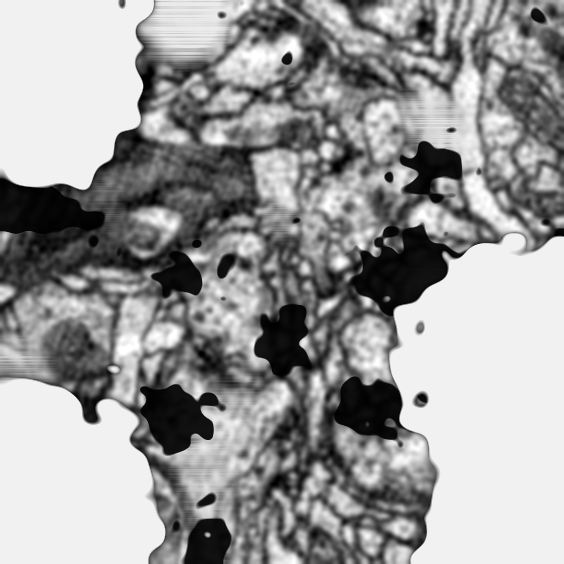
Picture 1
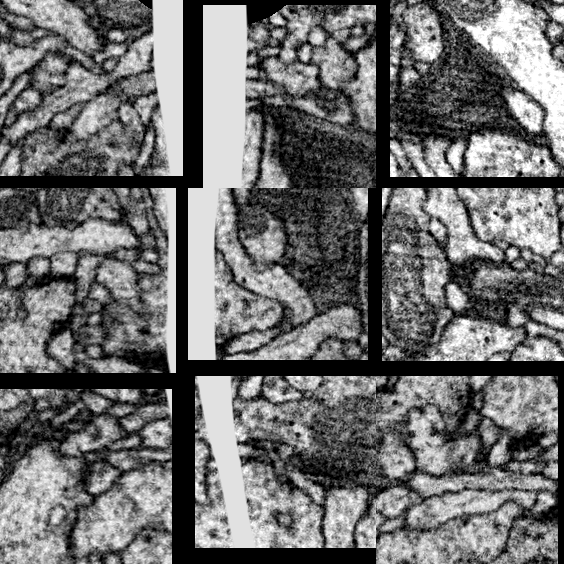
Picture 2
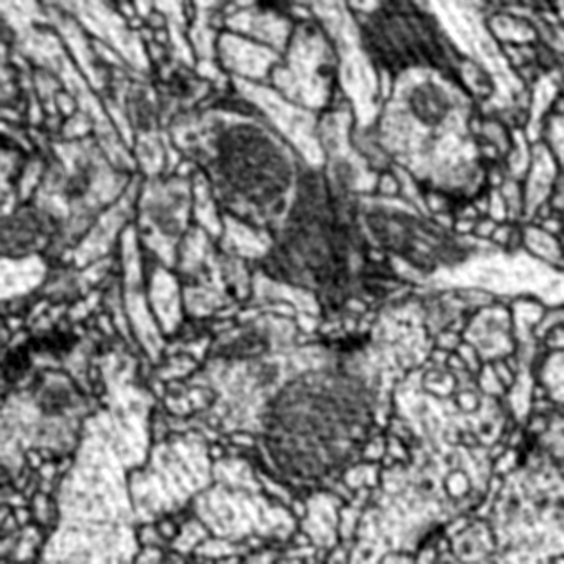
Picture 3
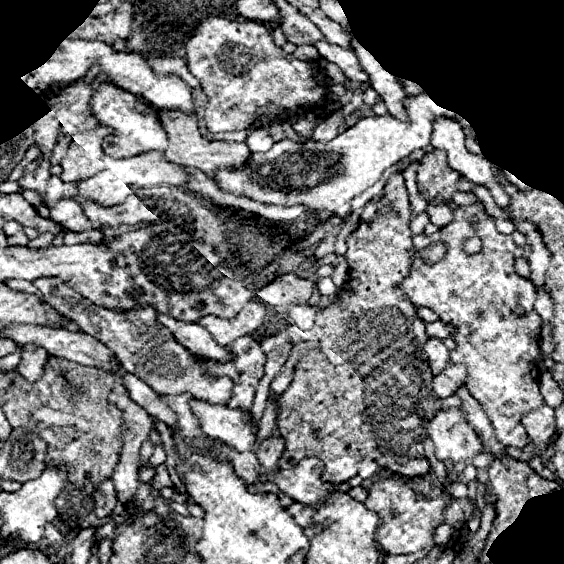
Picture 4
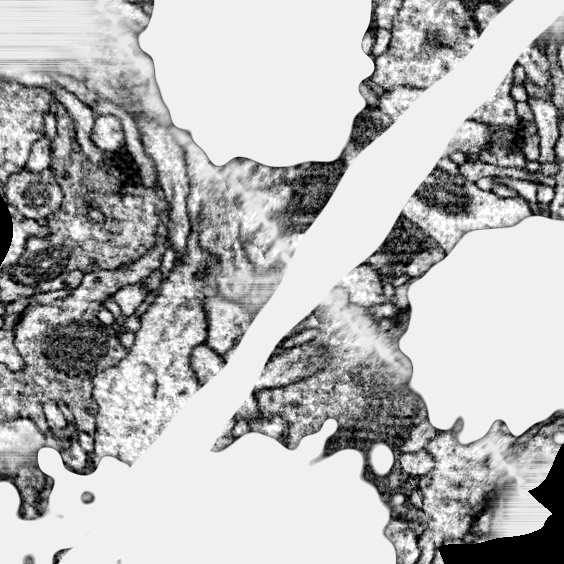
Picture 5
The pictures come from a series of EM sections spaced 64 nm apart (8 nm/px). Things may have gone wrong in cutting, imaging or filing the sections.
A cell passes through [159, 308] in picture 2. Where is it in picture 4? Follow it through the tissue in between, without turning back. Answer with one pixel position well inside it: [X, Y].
[246, 368]

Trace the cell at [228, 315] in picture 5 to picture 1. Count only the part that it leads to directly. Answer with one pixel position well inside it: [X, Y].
[166, 334]

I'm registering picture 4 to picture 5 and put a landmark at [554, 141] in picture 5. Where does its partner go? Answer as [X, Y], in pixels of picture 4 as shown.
[347, 57]

